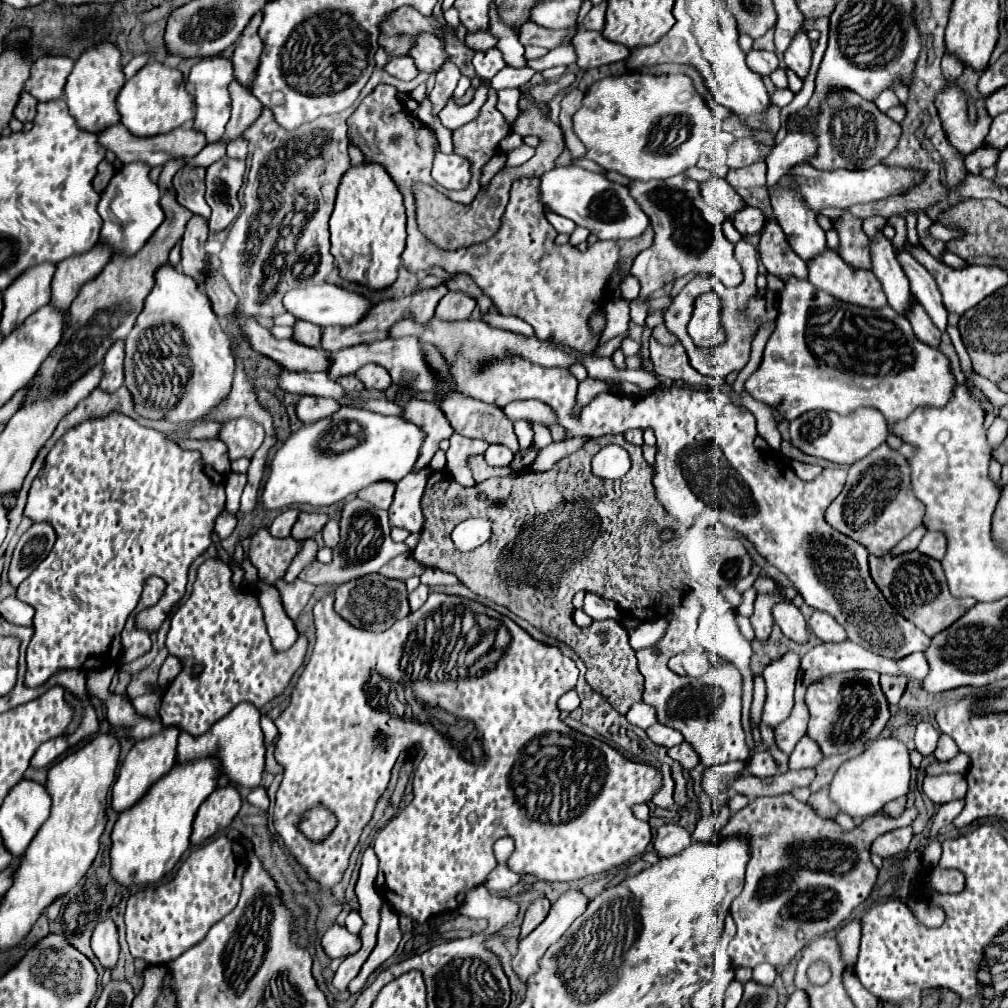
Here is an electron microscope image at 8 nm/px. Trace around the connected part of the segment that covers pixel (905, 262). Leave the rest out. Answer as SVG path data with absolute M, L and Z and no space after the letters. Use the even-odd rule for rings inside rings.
M908 250L900 252L896 258L902 264L902 270L910 280L910 290L912 290L914 298L918 298L918 302L924 306L924 310L928 312L932 322L944 332L948 326L948 320L946 320L948 312L942 304L942 296L940 296L934 276L922 264L918 264Z

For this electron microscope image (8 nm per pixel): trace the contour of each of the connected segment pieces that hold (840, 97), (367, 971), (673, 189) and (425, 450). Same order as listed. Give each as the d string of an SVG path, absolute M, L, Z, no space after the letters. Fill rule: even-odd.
M832 92L822 106L822 116L818 116L818 156L814 158L814 168L818 170L866 170L882 162L898 144L900 124L892 122L884 112L854 96L854 92Z
M388 902L382 904L382 908L380 908L380 918L382 918L382 920L380 920L380 930L378 930L378 942L376 942L376 946L374 946L370 958L364 962L360 974L350 982L350 986L348 986L350 994L360 992L362 986L366 984L368 976L370 976L380 964L384 964L384 962L396 952L396 948L398 948L398 944L400 944L402 932L400 932L400 926L398 926L398 914L396 914L396 910L394 910Z
M678 174L666 180L634 180L628 188L642 212L646 212L650 218L656 232L654 244L642 250L632 264L632 276L636 276L642 284L638 300L630 302L630 318L634 324L644 326L644 320L648 316L646 296L664 284L686 276L688 272L712 274L728 288L734 288L742 282L742 268L734 258L734 244L728 242L722 234L722 222L726 216L702 200L698 182L688 180L684 174Z
M410 398L404 404L402 418L416 424L426 434L412 472L424 470L424 468L428 468L430 458L436 454L438 444L444 438L450 438L454 434L454 430L450 428L450 424L446 424L446 418L442 416L442 410L436 404L424 402L424 400L418 400L418 398Z

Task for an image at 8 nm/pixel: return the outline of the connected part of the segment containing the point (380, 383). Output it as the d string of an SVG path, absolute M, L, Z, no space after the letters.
M366 364L356 372L356 378L368 388L368 390L386 390L390 388L392 380L390 374L384 368L378 368L376 364Z

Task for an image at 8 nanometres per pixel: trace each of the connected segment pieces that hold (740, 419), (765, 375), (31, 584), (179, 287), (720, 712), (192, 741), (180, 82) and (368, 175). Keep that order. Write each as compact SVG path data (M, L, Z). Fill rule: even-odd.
M512 356L488 364L478 374L472 372L466 360L456 360L450 372L454 376L458 392L466 392L468 396L474 396L500 410L514 400L540 400L548 404L556 414L556 424L566 430L564 440L582 438L582 436L598 438L606 434L624 434L630 428L640 428L640 430L650 428L656 436L656 464L654 464L656 498L672 518L682 522L690 520L704 526L712 526L720 522L726 528L746 536L772 566L776 566L780 572L788 576L788 580L794 584L794 588L800 592L800 596L808 606L812 606L814 610L828 612L840 626L844 626L850 642L856 642L878 656L900 660L908 654L924 652L930 646L930 638L922 634L904 616L900 616L886 602L882 592L872 584L868 572L868 552L860 544L854 544L852 540L846 540L846 536L840 536L840 532L830 528L824 520L824 510L830 506L830 500L834 500L842 492L848 472L844 468L824 468L822 474L812 482L798 480L798 476L794 476L794 470L788 464L776 460L770 454L762 454L754 448L756 420L748 410L738 408L728 396L728 392L722 392L720 388L712 388L704 392L704 390L692 390L676 384L670 386L666 392L658 392L650 396L634 396L634 398L602 392L592 400L592 404L582 408L582 422L578 422L572 418L578 380L568 369L534 366L534 364L526 364L526 360L518 360L516 356Z
M788 280L780 296L776 330L766 342L758 370L744 382L744 388L754 400L776 408L786 420L794 420L810 410L848 414L856 408L870 406L880 410L888 424L894 424L894 420L904 420L922 404L936 408L946 406L954 388L954 376L946 356L938 348L920 342L914 336L910 322L902 314L896 314L890 306L870 312L860 306L838 306L834 296L818 292L808 280ZM838 308L842 308L842 324L828 324L836 316Z
M108 414L104 418L94 418L94 420L86 420L86 424L80 424L78 428L72 428L70 432L66 432L66 436L62 436L62 440L58 440L58 444L50 450L48 458L46 458L46 466L44 466L44 472L42 476L38 476L38 480L34 480L32 488L30 488L30 494L28 496L34 496L34 508L30 508L30 504L26 504L24 508L24 516L28 516L32 522L50 522L56 530L56 544L52 548L52 552L48 554L48 558L44 562L38 564L38 568L18 586L16 594L20 600L28 602L34 610L36 610L36 616L34 616L34 636L32 636L32 642L28 646L28 654L26 654L26 662L28 662L28 670L26 670L26 676L24 676L24 686L28 688L38 688L42 686L50 676L54 676L56 672L60 670L100 670L100 668L106 668L110 664L116 664L116 660L120 658L120 652L122 652L122 642L120 642L120 632L124 628L124 622L126 618L132 614L132 610L136 608L138 600L140 600L140 594L142 594L142 588L144 588L144 582L146 578L150 576L158 576L162 578L168 588L166 588L166 594L162 596L162 600L156 604L156 608L148 608L146 612L142 612L138 616L138 624L142 624L148 632L156 632L162 622L168 618L170 610L180 602L180 598L184 596L184 590L186 590L186 574L188 574L188 568L190 564L206 552L206 548L212 544L210 540L210 534L214 530L214 520L216 516L225 509L226 495L224 490L224 479L220 480L220 474L217 473L213 467L202 463L202 458L198 452L188 452L188 450L182 450L178 444L170 442L170 440L164 440L164 434L156 432L156 430L150 430L150 428L144 428L140 426L136 420L132 418L126 418L124 414Z
M170 264L156 272L156 286L146 298L144 310L138 314L124 346L124 386L130 390L134 410L142 418L168 420L172 424L194 422L210 414L230 394L236 368L230 336L222 332L204 290ZM172 328L180 332L186 358L166 358L162 348L152 348L172 346Z
M666 616L666 617L665 617L665 618L666 618L666 621L667 621L667 624L668 624L668 626L666 626L666 632L664 632L664 637L663 637L663 638L662 638L662 639L661 639L661 640L660 640L660 641L659 641L659 642L658 642L658 643L657 643L657 644L656 644L656 645L655 645L655 646L650 646L650 648L642 648L642 650L636 650L636 658L638 658L638 670L640 670L640 674L642 674L642 676L644 676L644 694L642 694L642 700L644 700L644 702L646 702L646 704L650 704L650 706L654 706L654 708L656 708L656 716L658 716L658 722L660 722L660 724L666 724L666 726L672 726L672 728L674 728L674 730L678 730L678 732L680 732L680 734L682 734L682 736L684 736L684 740L686 740L686 742L688 742L688 744L690 744L690 746L692 746L692 748L694 748L694 750L696 750L696 754L698 754L698 756L700 756L700 764L702 764L702 766L706 766L706 768L708 768L708 766L716 766L716 764L726 764L726 762L730 762L730 760L742 760L742 762L744 762L744 760L748 760L748 758L750 758L750 756L751 756L751 754L752 754L752 752L754 752L754 753L757 753L757 752L763 752L763 751L767 751L767 750L769 750L769 748L768 748L768 746L767 746L767 745L766 745L766 744L765 744L765 748L755 748L755 749L753 749L753 750L751 750L751 749L750 749L750 746L748 746L748 744L746 744L746 732L744 732L744 728L742 728L742 676L740 676L740 672L738 672L738 669L737 669L737 668L736 668L736 667L735 667L735 666L734 666L734 665L732 665L732 664L730 664L730 662L728 662L728 661L727 661L727 660L724 660L724 659L723 659L723 658L720 658L720 657L719 657L719 656L718 656L718 655L716 655L716 654L714 654L714 653L711 653L711 652L708 652L708 651L707 651L707 650L706 650L706 648L704 648L704 647L703 647L703 646L702 646L702 645L701 645L701 644L700 644L700 641L701 641L701 642L706 642L706 636L700 636L700 639L701 639L701 640L700 640L700 639L699 639L699 638L698 638L698 634L696 634L696 630L698 630L698 621L697 621L697 623L696 623L696 624L695 624L695 623L694 623L694 622L690 622L690 620L689 620L689 621L686 621L686 620L685 620L685 621L684 621L684 620L676 620L676 618L672 618L672 619L668 619L668 616ZM694 643L697 643L697 644L698 644L698 645L699 645L699 646L700 646L700 647L702 647L702 650L703 650L703 652L700 652L700 650L692 650L692 648L694 648ZM704 672L708 672L708 673L707 673L707 674L706 674L706 677L708 677L708 676L707 676L707 675L710 675L710 686L708 686L708 684L704 684L704 682L700 682L700 680L696 680L696 678L682 678L682 676L702 676L702 674L704 674Z
M238 704L230 716L224 716L210 728L210 732L194 738L186 736L186 732L180 732L178 740L178 762L186 762L190 758L204 758L204 756L218 756L222 760L222 774L228 776L232 782L256 788L262 781L264 772L264 734L260 726L260 710L254 704Z
M150 62L146 64L146 68L140 68L138 74L124 84L116 102L122 116L122 124L134 136L166 134L194 118L194 98L186 90L182 72L176 68L168 68L162 62Z
M360 164L346 172L338 186L336 208L330 218L330 242L340 278L370 290L386 290L396 282L406 244L406 214L402 194L384 168L378 168L378 164Z

